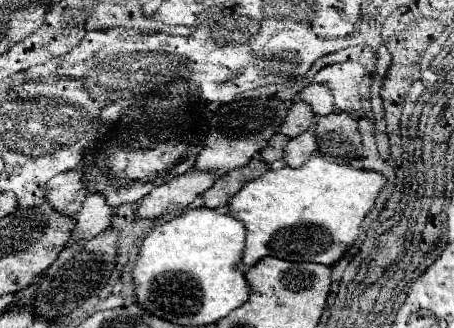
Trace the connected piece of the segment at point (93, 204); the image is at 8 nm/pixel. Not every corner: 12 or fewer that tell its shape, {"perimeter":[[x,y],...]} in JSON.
{"perimeter":[[101,194],[85,198],[71,240],[91,240],[111,224]]}

